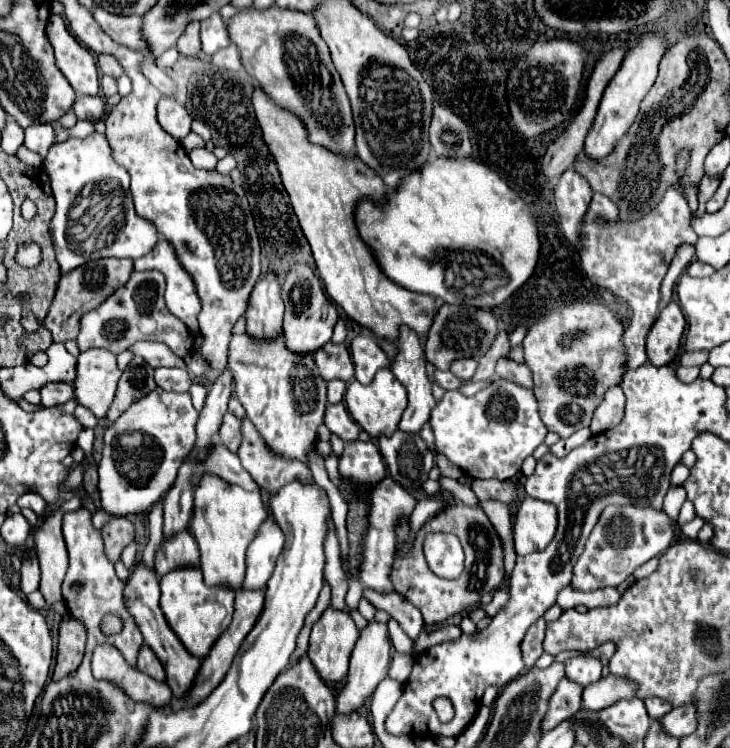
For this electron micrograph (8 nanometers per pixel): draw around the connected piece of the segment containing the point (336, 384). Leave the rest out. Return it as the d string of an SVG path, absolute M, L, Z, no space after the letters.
M333 379L333 381L329 381L329 403L339 403L341 399L343 399L343 395L345 395L345 387L347 387L347 383L345 381L339 381L339 379Z

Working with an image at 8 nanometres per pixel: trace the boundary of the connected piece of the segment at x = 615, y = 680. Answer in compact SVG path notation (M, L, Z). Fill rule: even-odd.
M609 673L607 677L601 677L597 683L591 683L591 687L583 689L581 709L601 711L603 707L611 707L611 703L617 703L619 699L635 699L635 697L637 697L635 683Z

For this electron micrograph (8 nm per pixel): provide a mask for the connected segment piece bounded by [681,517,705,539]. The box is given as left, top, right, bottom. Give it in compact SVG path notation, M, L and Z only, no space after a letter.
M695 517L693 521L689 521L689 523L685 523L685 525L681 525L681 531L683 531L683 535L687 535L687 537L691 537L691 539L697 539L697 533L699 533L699 529L703 527L703 519L699 519L699 517Z

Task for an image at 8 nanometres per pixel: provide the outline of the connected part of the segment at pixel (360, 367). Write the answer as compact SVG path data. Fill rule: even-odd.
M357 335L351 341L351 355L353 355L353 363L355 363L355 379L363 385L371 383L379 369L391 365L391 359L377 345L377 341L369 335L367 337Z

